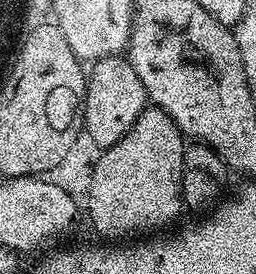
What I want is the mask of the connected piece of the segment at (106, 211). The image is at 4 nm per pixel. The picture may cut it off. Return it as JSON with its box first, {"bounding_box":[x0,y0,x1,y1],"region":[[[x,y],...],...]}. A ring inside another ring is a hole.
{"bounding_box":[84,105,188,241],"region":[[[153,105],[147,106],[146,110],[142,111],[140,117],[136,119],[136,125],[132,125],[132,129],[128,133],[124,133],[124,137],[120,141],[116,141],[116,145],[105,148],[101,152],[102,155],[94,163],[94,172],[90,175],[90,187],[88,183],[88,194],[84,199],[84,207],[90,210],[90,223],[94,226],[94,231],[98,235],[103,235],[103,240],[106,241],[126,241],[134,235],[137,231],[146,231],[142,233],[154,233],[157,227],[166,227],[169,223],[174,223],[178,219],[178,214],[183,214],[184,204],[182,202],[182,166],[184,165],[184,153],[186,152],[188,143],[184,138],[180,128],[175,125],[168,113],[164,113]]]}

